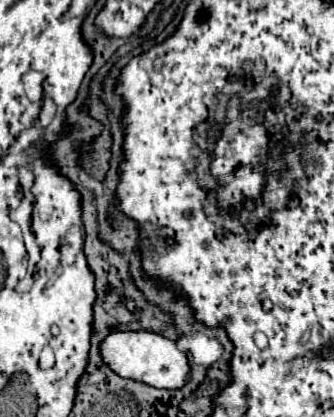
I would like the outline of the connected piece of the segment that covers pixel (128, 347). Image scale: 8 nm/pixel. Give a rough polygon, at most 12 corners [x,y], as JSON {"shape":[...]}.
{"shape":[[113,330],[101,344],[123,378],[177,390],[187,354],[153,332]]}

